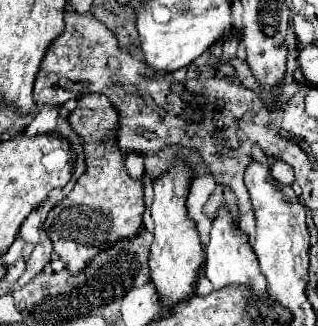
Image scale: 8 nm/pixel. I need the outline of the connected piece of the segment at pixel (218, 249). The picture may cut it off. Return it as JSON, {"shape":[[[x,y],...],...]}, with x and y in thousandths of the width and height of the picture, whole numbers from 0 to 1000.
{"shape":[[[695,632],[682,644],[682,663],[664,693],[664,736],[651,755],[651,804],[645,804],[645,847],[664,859],[676,890],[695,890],[720,871],[770,871],[796,890],[796,908],[833,908],[840,902],[840,865],[833,847],[814,828],[808,785],[783,748],[783,724],[770,724],[752,693],[739,687],[726,650]]]}

